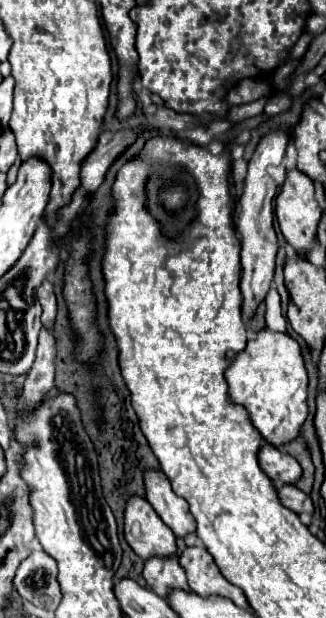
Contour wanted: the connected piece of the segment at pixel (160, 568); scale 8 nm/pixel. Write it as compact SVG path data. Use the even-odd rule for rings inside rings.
M146 560L144 564L144 572L142 572L144 580L148 582L148 586L162 598L168 598L168 594L172 590L184 590L184 592L192 592L188 588L186 582L186 574L180 568L178 560Z

